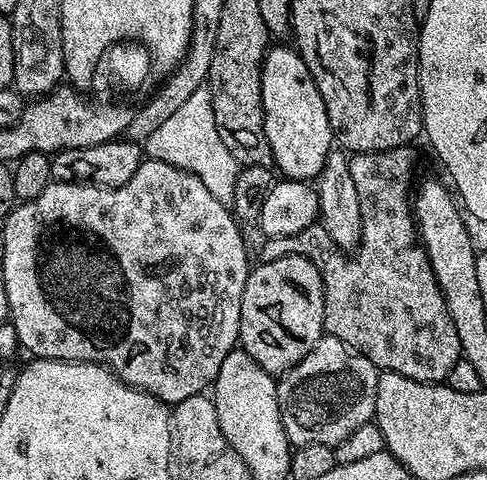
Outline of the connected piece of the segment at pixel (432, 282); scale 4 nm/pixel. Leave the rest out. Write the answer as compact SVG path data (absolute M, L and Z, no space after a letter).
M412 145L396 146L390 150L378 150L372 154L354 153L350 157L351 176L355 176L355 189L359 191L359 208L363 212L363 236L361 237L360 246L357 247L352 256L346 253L346 251L341 250L335 244L335 240L331 240L331 236L327 236L327 228L323 228L319 224L314 224L303 228L303 232L295 232L295 236L265 238L262 241L261 256L259 258L261 262L270 262L276 258L291 256L292 254L309 258L311 264L315 264L315 268L321 273L321 279L323 280L323 288L325 289L325 334L328 337L343 340L352 350L358 350L360 354L367 356L367 360L371 360L371 364L376 366L378 371L384 372L390 370L399 376L407 376L416 382L436 382L441 384L444 383L445 378L451 372L453 365L462 358L461 341L459 340L459 332L455 332L455 324L451 320L451 312L447 312L447 304L443 300L443 292L437 286L435 272L431 268L428 256L425 255L425 247L419 241L417 224L413 220L411 191L415 186L413 169L417 166L417 158L413 155L413 149L414 147Z

